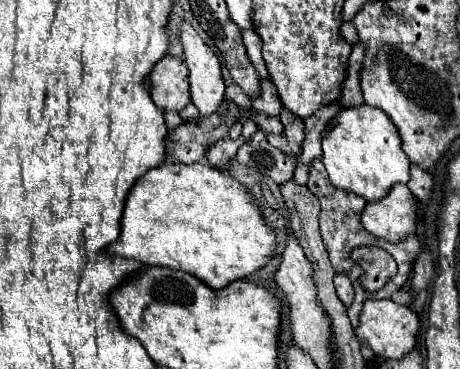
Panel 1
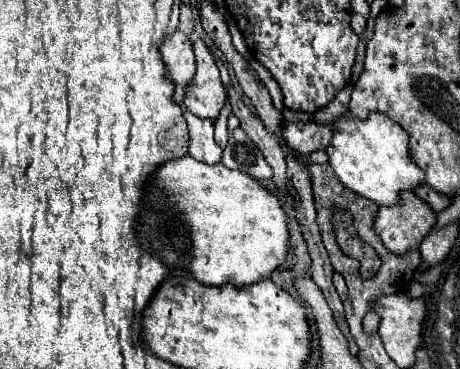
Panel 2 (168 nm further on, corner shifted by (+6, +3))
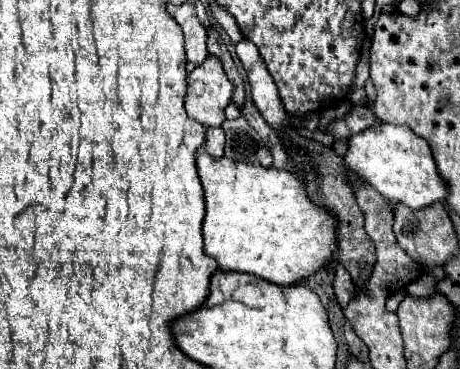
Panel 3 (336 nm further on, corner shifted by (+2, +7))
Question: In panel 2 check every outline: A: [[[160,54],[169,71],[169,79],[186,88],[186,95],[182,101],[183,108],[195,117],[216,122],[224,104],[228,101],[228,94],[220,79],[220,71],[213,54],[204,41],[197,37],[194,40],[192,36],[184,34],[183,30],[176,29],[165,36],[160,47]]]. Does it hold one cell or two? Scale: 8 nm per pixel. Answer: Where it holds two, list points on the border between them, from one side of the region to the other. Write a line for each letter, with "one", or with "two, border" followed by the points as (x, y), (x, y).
A: two, border (194, 40), (192, 42), (192, 50), (196, 70), (186, 88)

